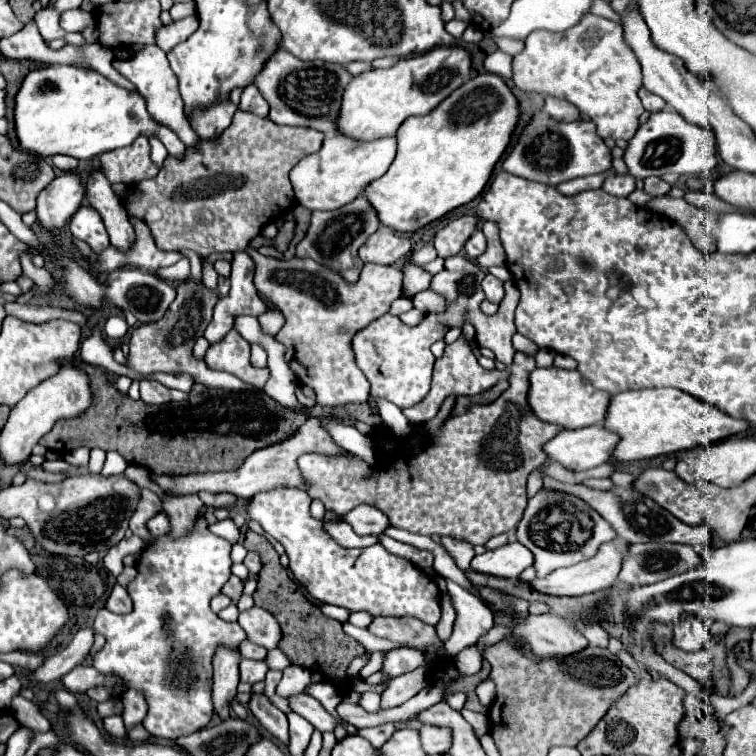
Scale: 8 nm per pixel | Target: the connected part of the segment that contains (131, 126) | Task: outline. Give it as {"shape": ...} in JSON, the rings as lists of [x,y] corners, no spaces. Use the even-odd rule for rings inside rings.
{"shape":[[[46,66],[40,70],[32,70],[16,96],[16,108],[14,108],[14,120],[16,120],[16,132],[20,146],[28,152],[36,152],[44,158],[54,154],[68,154],[78,160],[90,160],[94,156],[100,156],[104,152],[110,152],[114,148],[130,146],[138,136],[156,136],[166,146],[166,150],[174,158],[186,156],[186,144],[168,128],[156,122],[148,110],[146,100],[138,92],[130,92],[126,88],[120,88],[112,80],[104,78],[96,70],[82,70],[76,66]]]}

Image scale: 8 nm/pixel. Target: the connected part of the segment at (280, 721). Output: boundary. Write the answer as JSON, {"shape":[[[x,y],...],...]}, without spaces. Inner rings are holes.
{"shape":[[[252,694],[252,700],[250,700],[250,706],[252,714],[256,716],[256,720],[274,736],[278,738],[282,744],[288,746],[288,720],[286,720],[286,714],[282,710],[278,710],[270,700],[268,696],[264,694]]]}

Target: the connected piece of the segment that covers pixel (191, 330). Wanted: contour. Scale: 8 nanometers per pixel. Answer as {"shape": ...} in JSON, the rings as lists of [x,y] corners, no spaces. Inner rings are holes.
{"shape":[[[188,278],[186,282],[180,282],[176,286],[176,300],[168,308],[166,316],[158,322],[152,324],[142,324],[136,328],[136,332],[130,338],[130,356],[128,356],[128,368],[136,372],[188,372],[196,382],[222,388],[222,390],[258,390],[250,384],[244,384],[242,380],[226,374],[226,372],[216,372],[206,366],[206,362],[196,360],[192,356],[194,342],[204,334],[210,318],[214,304],[218,302],[218,294],[214,290],[208,290],[202,282]]]}

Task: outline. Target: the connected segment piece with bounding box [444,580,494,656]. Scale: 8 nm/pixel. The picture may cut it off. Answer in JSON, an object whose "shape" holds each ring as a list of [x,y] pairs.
{"shape":[[[446,580],[450,602],[456,610],[456,622],[452,636],[444,642],[444,648],[450,656],[456,656],[460,650],[476,644],[490,626],[494,626],[494,616],[488,606],[478,604],[478,598],[458,586],[452,580]]]}

